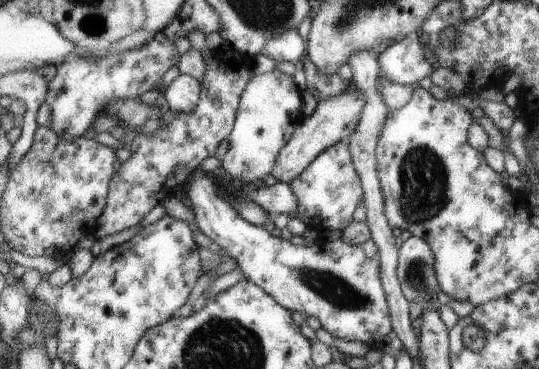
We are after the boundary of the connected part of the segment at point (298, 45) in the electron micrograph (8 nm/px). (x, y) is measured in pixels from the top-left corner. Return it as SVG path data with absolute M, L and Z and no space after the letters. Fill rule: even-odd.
M295 28L284 30L281 35L267 40L259 54L272 58L276 63L286 60L298 65L304 49L303 40Z

